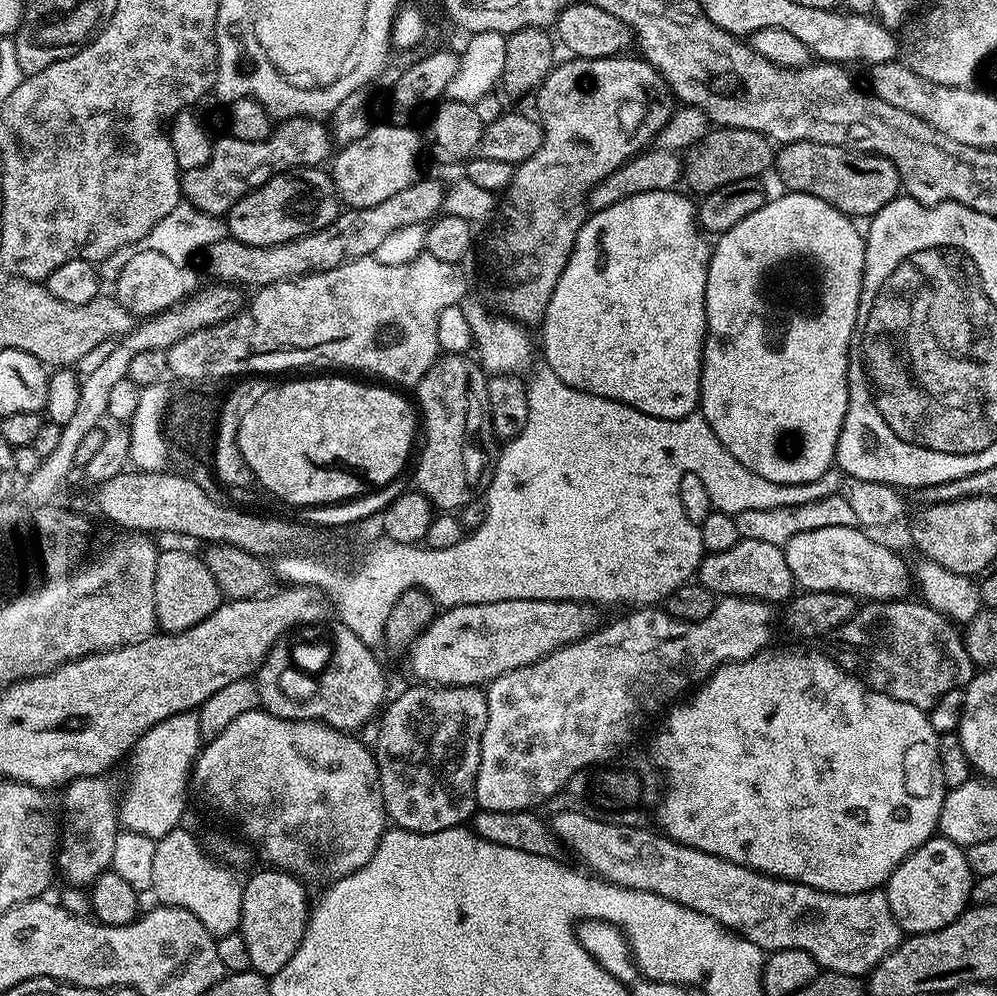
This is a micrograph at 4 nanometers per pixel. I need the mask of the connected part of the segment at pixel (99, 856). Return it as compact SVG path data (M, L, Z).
M87 776L81 780L73 780L63 789L64 808L62 804L62 831L58 837L56 862L58 872L65 876L72 886L91 886L103 872L109 871L114 858L114 844L118 833L117 801L113 798L112 788L107 779L99 776Z

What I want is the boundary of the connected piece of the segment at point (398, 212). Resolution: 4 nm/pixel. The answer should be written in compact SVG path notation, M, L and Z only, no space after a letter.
M417 178L410 186L406 186L406 190L398 190L398 194L386 198L386 202L378 202L378 206L366 206L365 208L348 208L341 211L339 216L334 218L334 222L330 222L330 226L326 226L317 232L311 232L305 236L299 236L297 240L291 240L285 244L275 244L274 246L246 246L242 242L231 238L223 238L206 249L208 255L208 272L213 276L213 281L219 282L224 286L245 286L249 284L252 290L259 290L270 286L274 282L282 282L283 280L296 280L299 276L309 276L315 272L325 272L326 270L334 270L338 266L342 266L346 262L354 262L355 260L367 260L375 257L378 246L385 240L394 230L398 230L401 226L414 226L415 224L427 225L429 222L441 215L444 206L445 185L439 184L436 180L424 180Z

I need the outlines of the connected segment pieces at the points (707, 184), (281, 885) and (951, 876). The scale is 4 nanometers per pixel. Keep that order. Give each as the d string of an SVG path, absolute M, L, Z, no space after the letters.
M717 127L710 130L697 142L696 147L687 149L682 164L682 180L699 194L707 194L722 186L742 182L746 178L760 178L774 164L774 144L768 137L754 130Z
M267 870L256 872L242 887L242 918L238 929L240 937L246 942L246 950L250 954L251 971L271 977L294 958L294 950L304 937L310 919L310 900L304 893L297 877L283 870Z
M939 834L914 849L888 879L890 910L905 933L942 930L961 916L972 898L974 877L965 849Z

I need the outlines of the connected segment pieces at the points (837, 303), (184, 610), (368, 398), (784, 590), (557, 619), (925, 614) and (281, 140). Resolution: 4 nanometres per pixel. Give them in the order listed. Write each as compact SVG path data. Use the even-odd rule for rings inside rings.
M788 192L781 200L769 199L764 207L754 210L750 218L742 218L738 226L734 226L732 231L724 232L715 241L708 258L708 289L706 290L706 318L708 319L708 335L704 337L704 361L702 362L702 374L700 375L700 402L698 405L699 415L704 417L708 424L709 432L716 436L715 443L720 447L730 450L742 466L757 472L762 478L767 480L778 480L781 482L803 482L805 480L816 480L821 472L829 471L830 466L836 464L836 442L838 433L844 425L844 410L846 407L846 353L850 346L852 337L852 322L858 318L858 302L860 301L860 277L862 275L862 232L855 228L853 217L838 214L836 209L830 208L826 202L813 200L810 194L801 192Z
M168 548L159 553L154 570L154 610L159 631L164 634L185 632L219 608L222 597L218 582L206 570L203 559L184 548Z
M332 374L336 376L316 376L313 380L288 380L285 384L275 384L273 383L261 396L256 397L256 401L254 401L250 407L246 410L246 414L242 414L242 418L240 419L240 425L238 426L238 446L242 450L242 458L246 458L246 466L250 466L250 470L252 471L253 481L257 485L261 484L262 487L265 488L266 491L269 492L272 496L277 496L280 500L285 500L288 504L296 504L295 506L309 506L309 505L326 505L326 504L335 504L339 501L347 501L354 500L356 497L360 497L365 493L370 493L375 489L384 488L390 483L392 480L397 479L401 475L403 468L408 464L408 455L412 452L412 443L417 443L418 440L418 412L414 407L413 401L411 399L408 400L404 396L399 396L397 389L392 386L381 386L376 382L368 382L372 384L359 384L356 380L347 380L347 375L344 374Z
M744 539L730 546L730 550L707 553L700 562L698 583L706 586L706 590L713 592L717 598L741 596L747 600L762 600L773 606L791 600L798 588L794 574L790 574L783 547Z
M503 600L489 604L459 604L456 608L445 608L424 627L424 632L413 640L406 653L408 664L417 676L417 681L428 686L445 688L471 688L484 686L497 680L510 670L536 664L559 648L578 642L583 636L596 631L597 609L579 600Z
M916 598L861 603L850 622L827 636L826 644L828 655L838 667L857 676L875 692L915 708L930 710L942 694L967 688L974 675L961 629Z
M294 117L277 123L272 135L262 142L242 142L242 138L227 134L221 136L221 140L217 139L212 145L210 159L180 177L183 199L198 211L219 218L229 212L242 197L280 172L323 165L334 148L329 125L323 119L310 117Z

